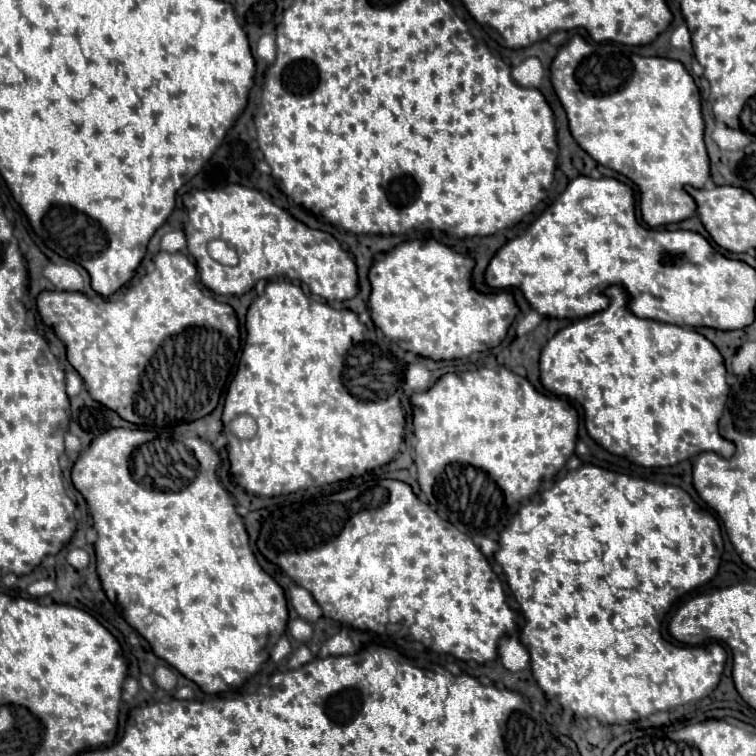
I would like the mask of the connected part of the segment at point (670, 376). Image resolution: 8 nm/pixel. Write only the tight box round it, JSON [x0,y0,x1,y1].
[539,285,735,467]

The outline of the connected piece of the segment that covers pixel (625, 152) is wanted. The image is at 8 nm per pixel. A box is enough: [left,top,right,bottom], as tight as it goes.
[551,35,709,227]

